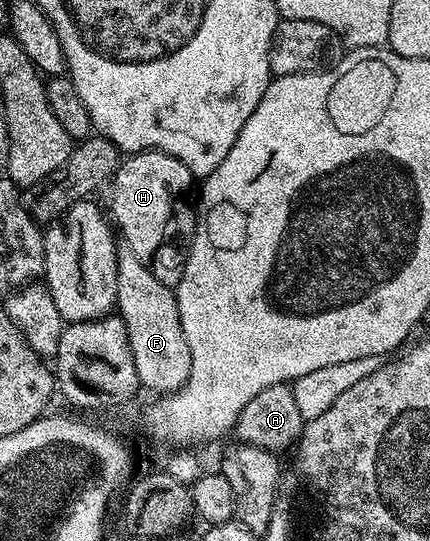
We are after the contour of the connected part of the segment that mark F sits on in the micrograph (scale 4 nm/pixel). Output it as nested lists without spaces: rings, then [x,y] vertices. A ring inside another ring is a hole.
[[[124,245],[118,249],[118,302],[117,314],[122,316],[124,325],[128,329],[128,345],[132,345],[132,361],[136,361],[138,382],[143,388],[158,391],[159,396],[178,391],[188,381],[190,376],[190,354],[188,341],[184,337],[184,329],[180,325],[180,313],[175,292],[166,287],[151,273],[149,267]]]

